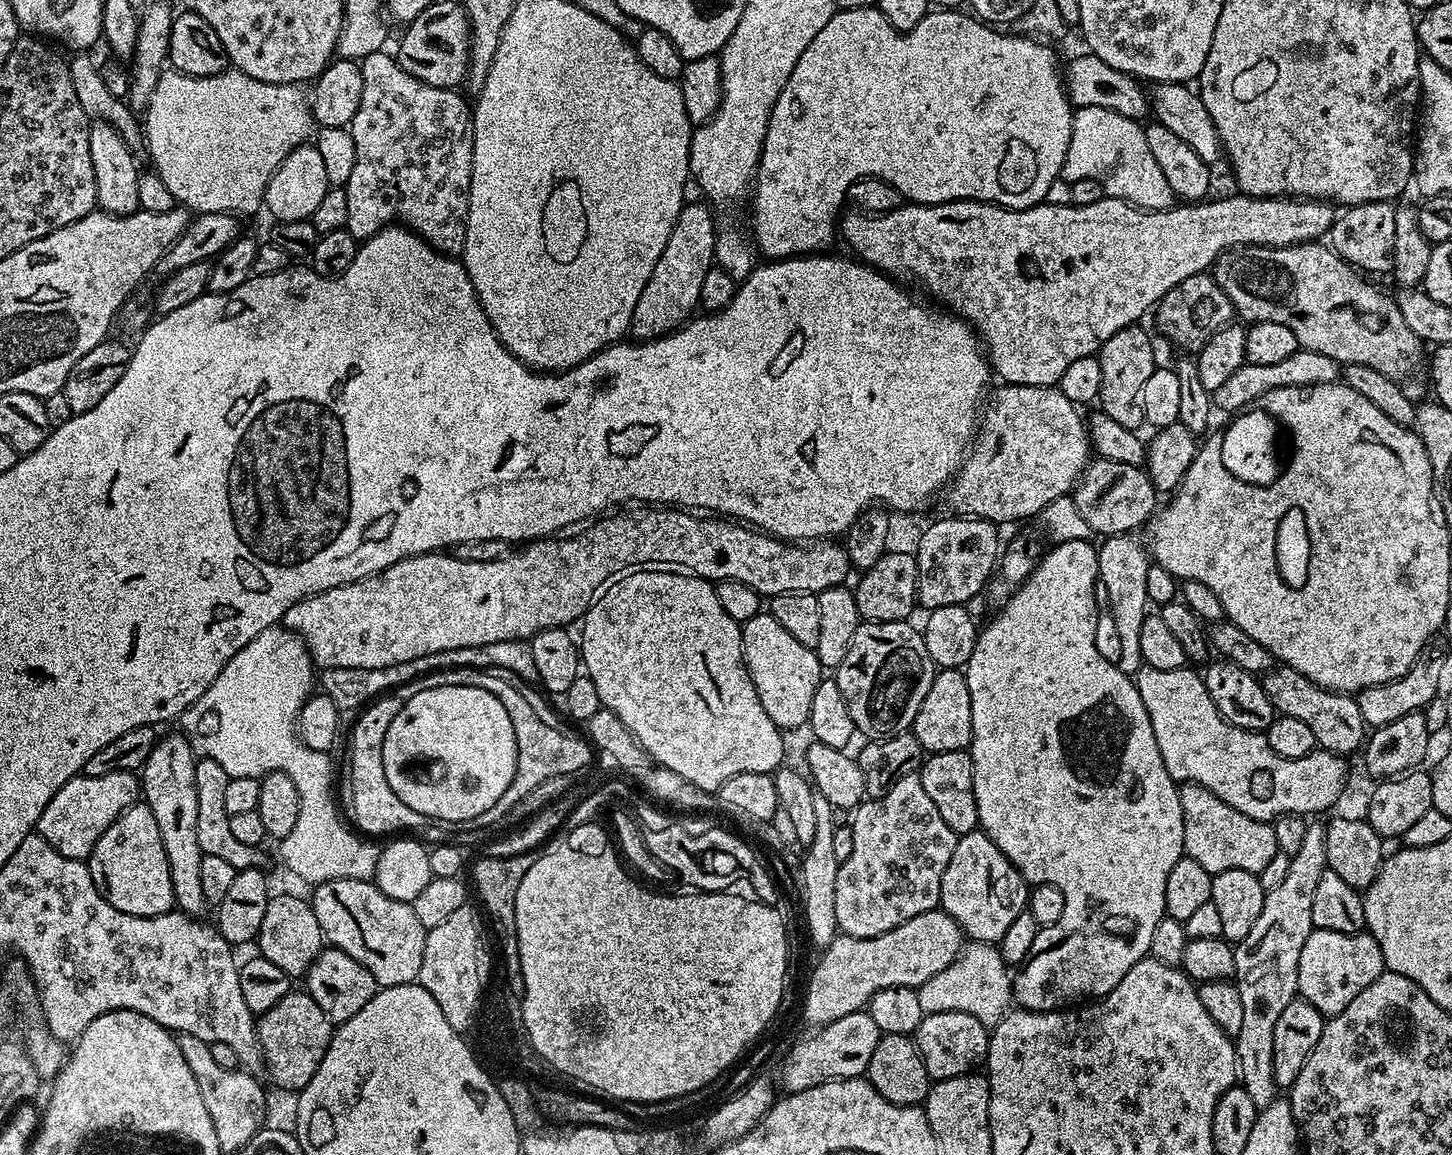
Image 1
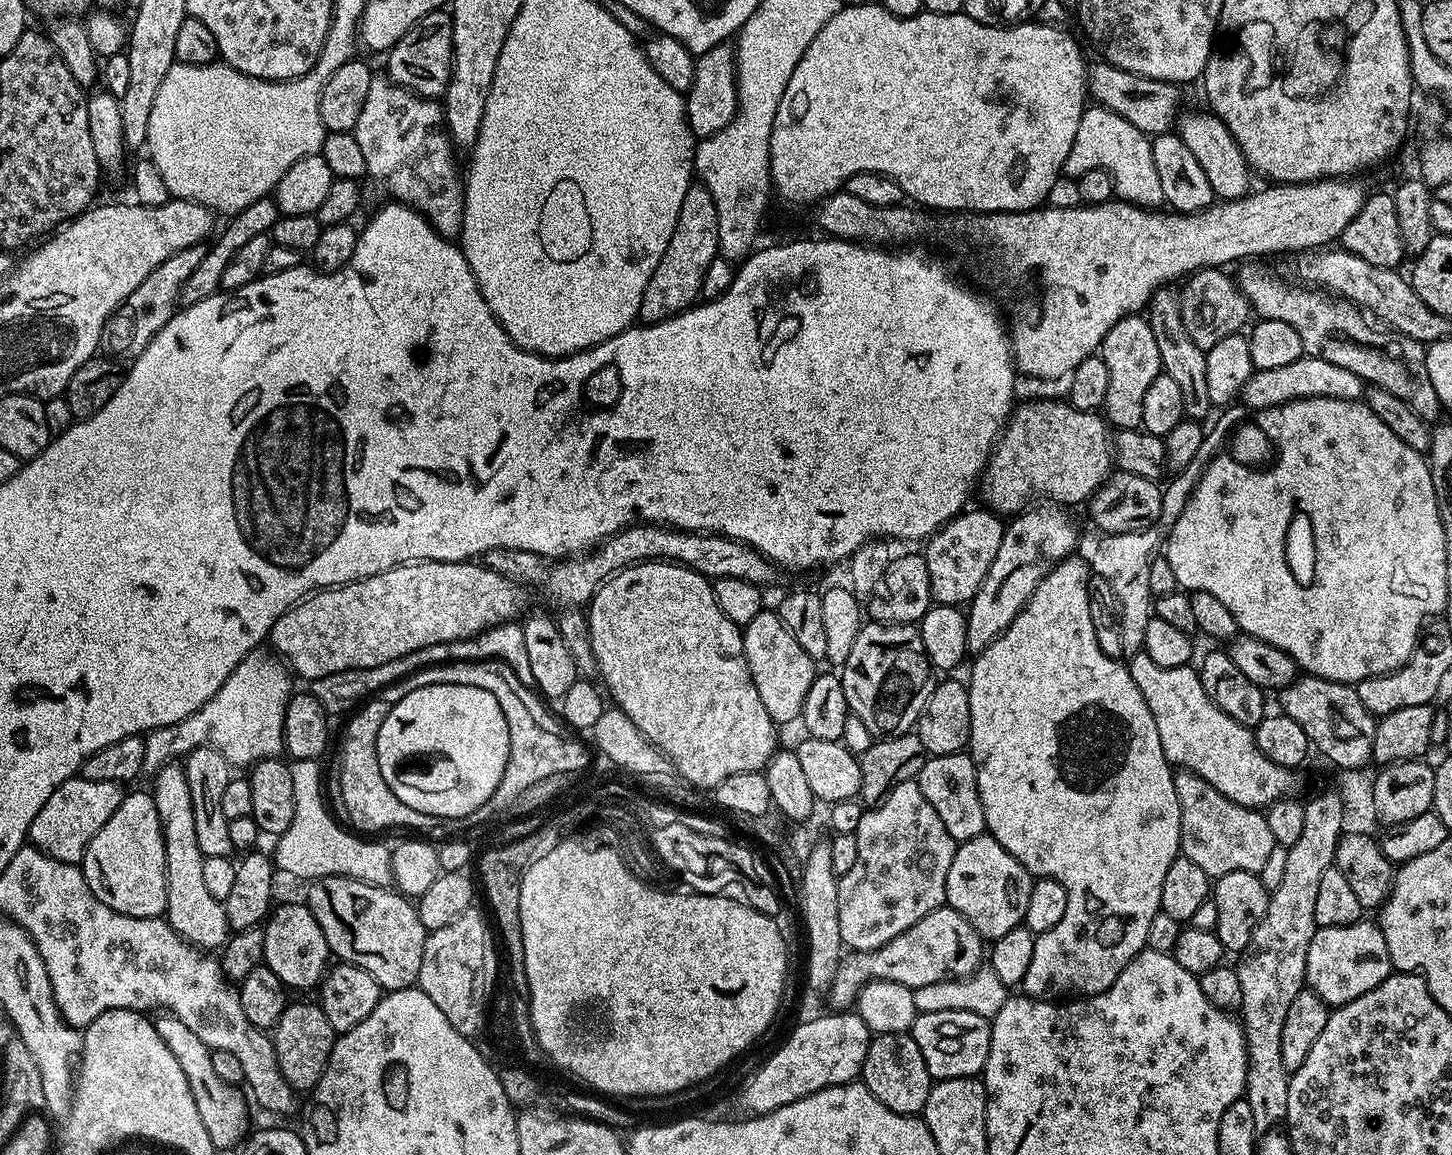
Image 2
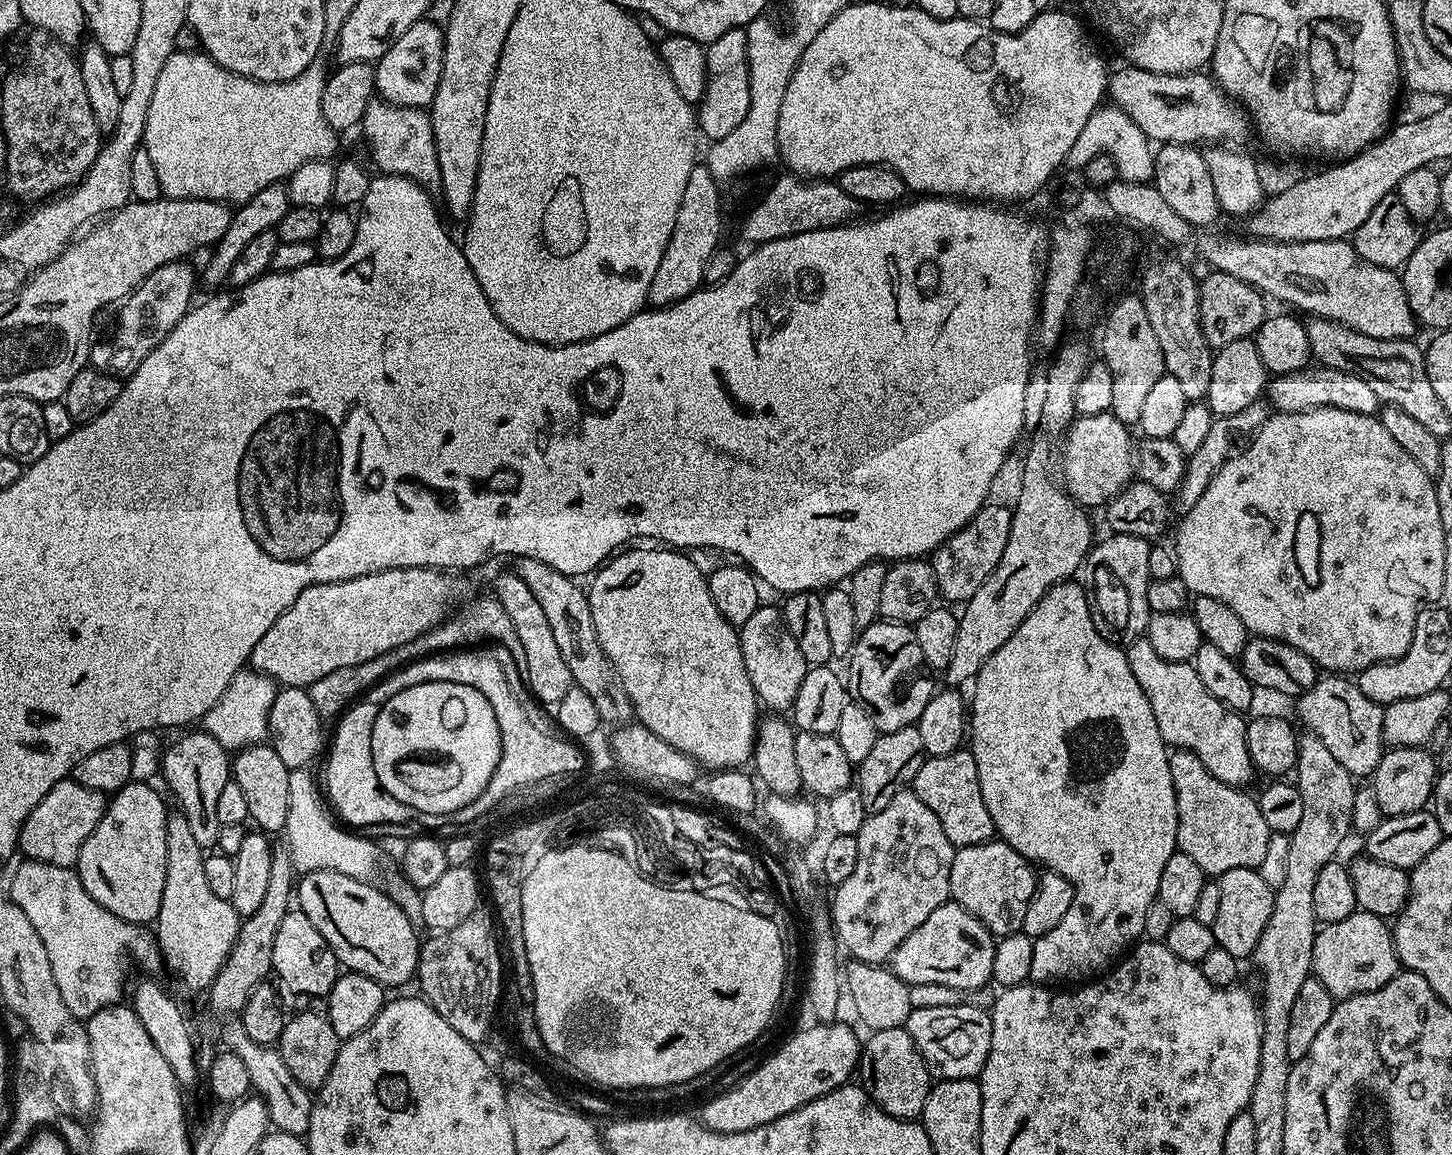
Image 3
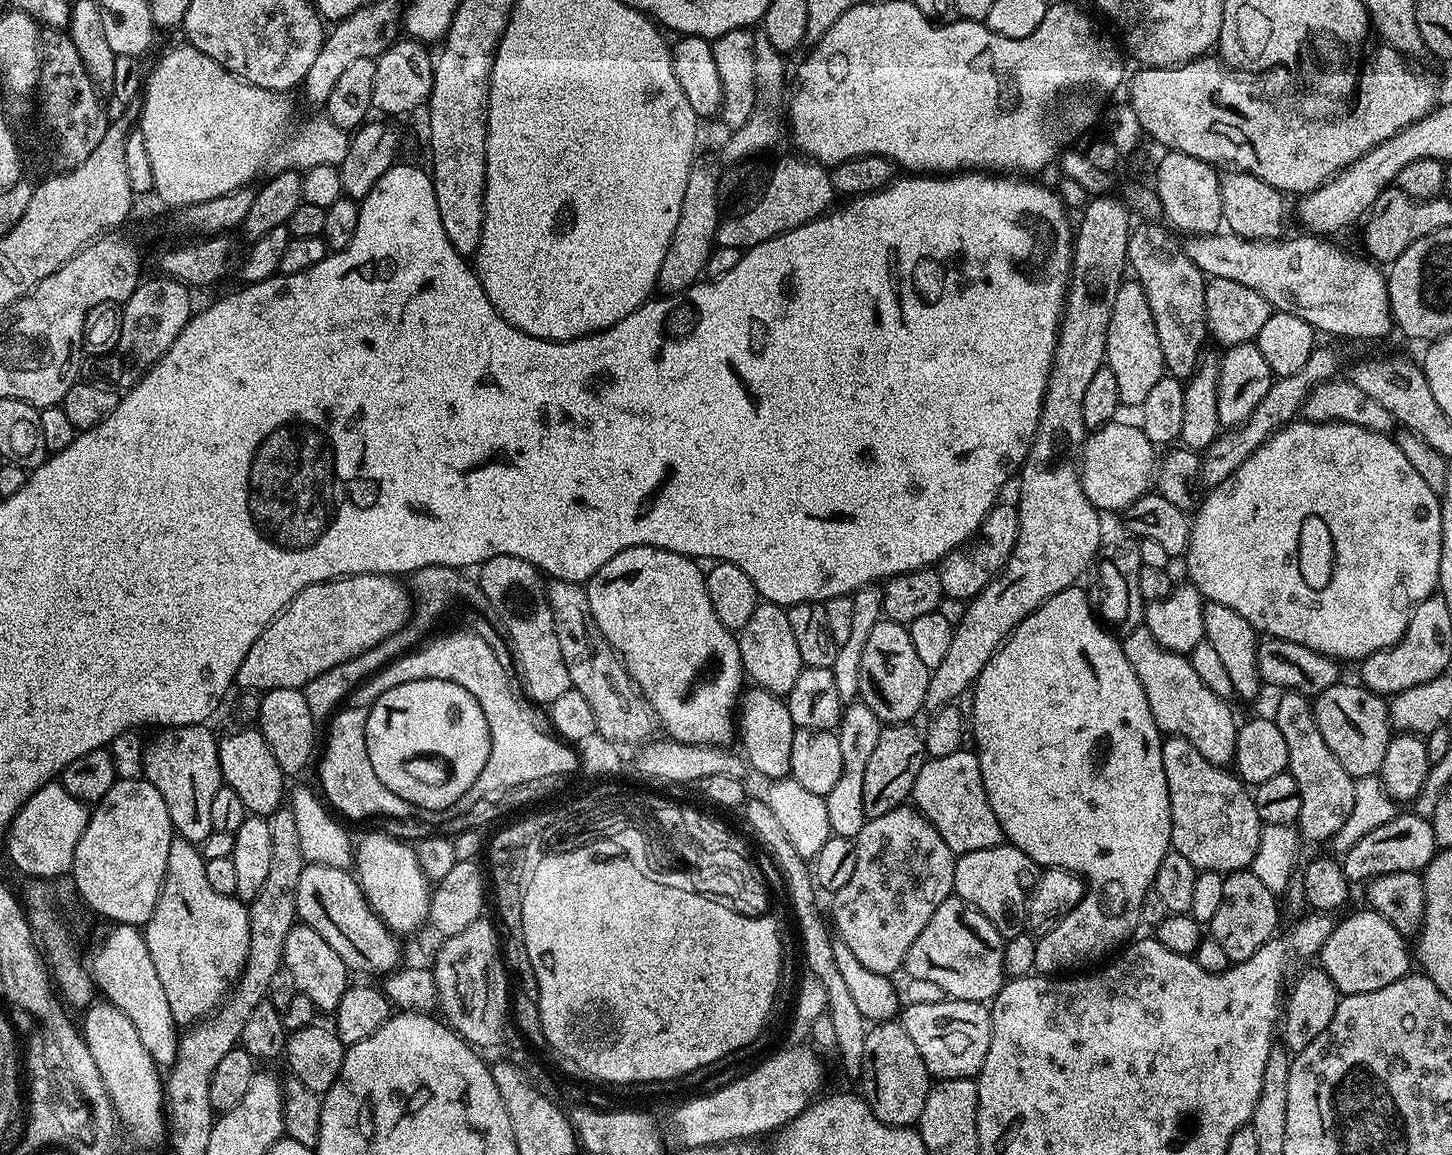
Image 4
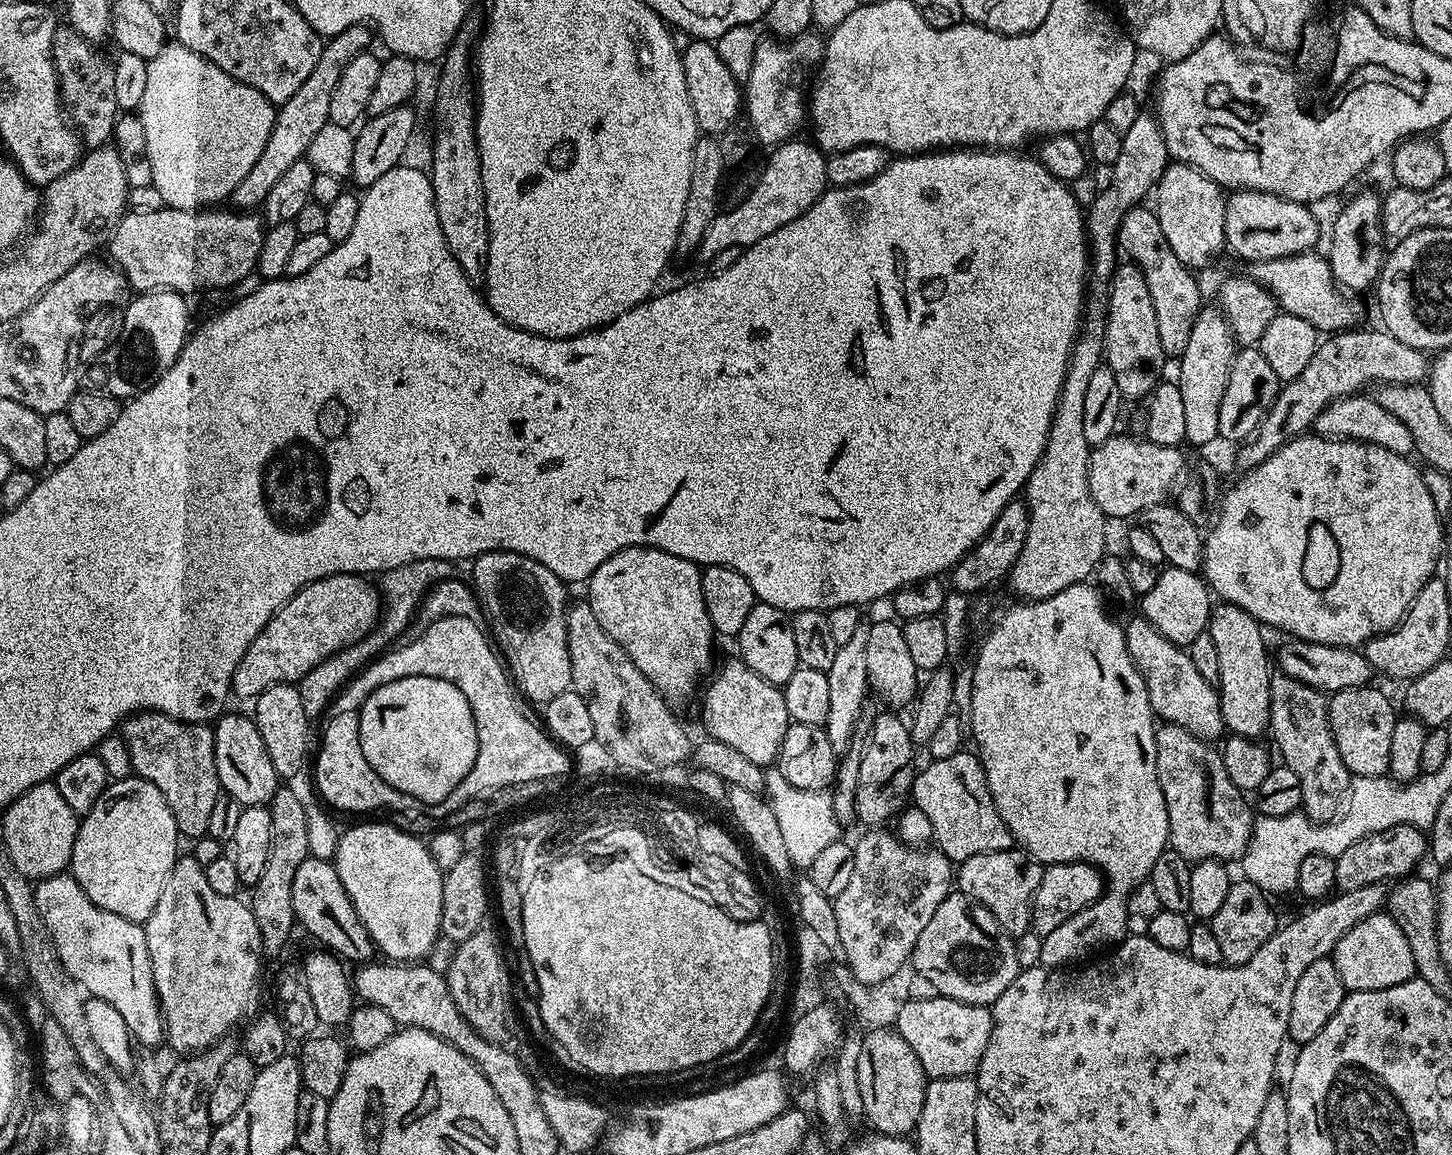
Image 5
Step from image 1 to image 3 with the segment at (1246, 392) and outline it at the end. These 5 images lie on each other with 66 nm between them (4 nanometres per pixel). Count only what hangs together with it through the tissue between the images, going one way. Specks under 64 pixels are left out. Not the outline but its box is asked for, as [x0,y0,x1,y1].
[1266,366,1381,415]

